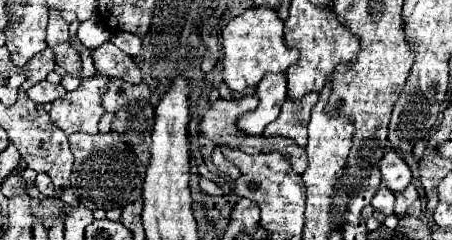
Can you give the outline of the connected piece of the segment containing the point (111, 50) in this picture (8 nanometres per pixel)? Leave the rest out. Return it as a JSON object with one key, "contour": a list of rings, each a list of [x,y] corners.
{"contour":[[[103,42],[93,52],[93,64],[99,74],[109,78],[119,78],[129,84],[141,84],[141,72],[131,56],[125,56],[115,44]]]}

